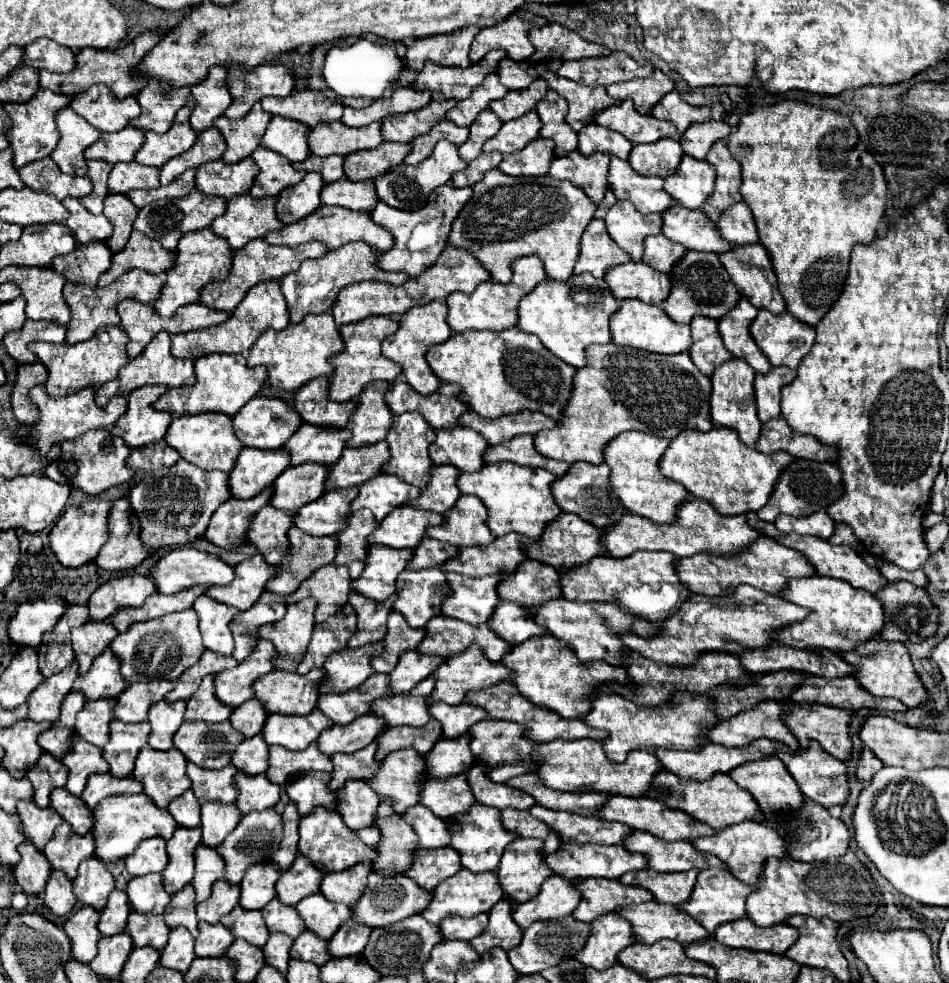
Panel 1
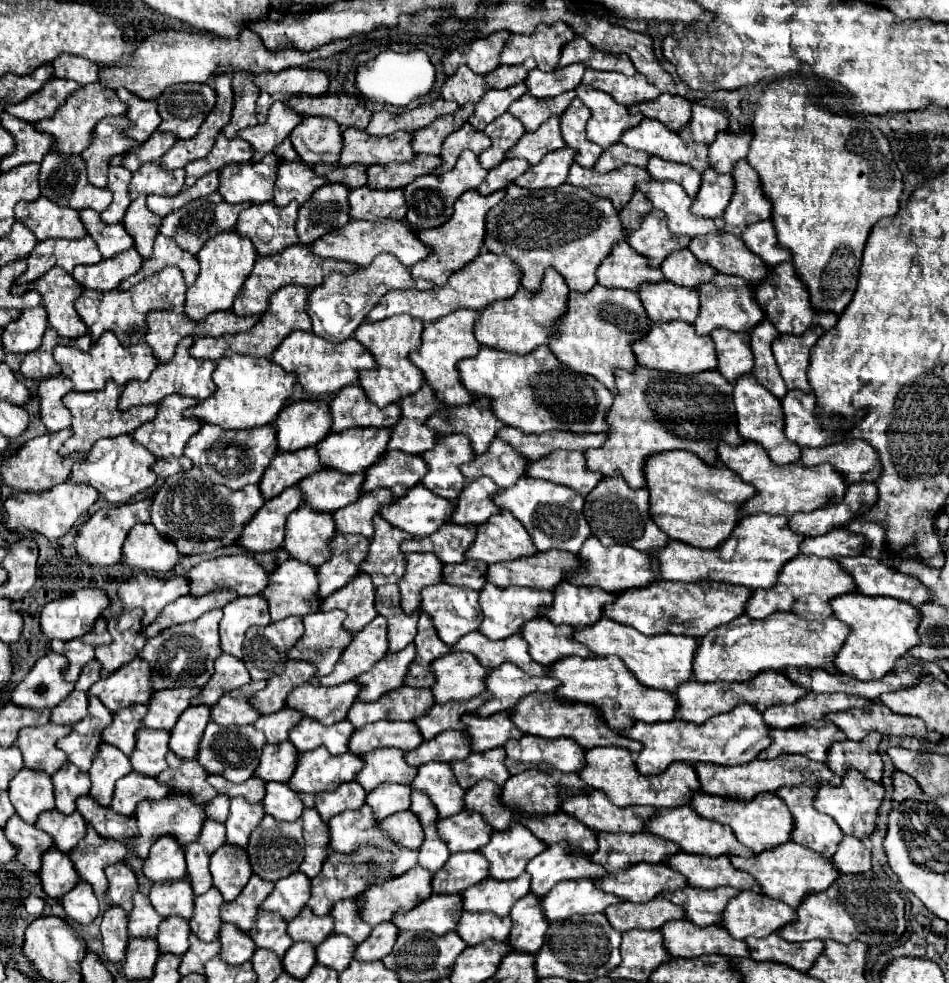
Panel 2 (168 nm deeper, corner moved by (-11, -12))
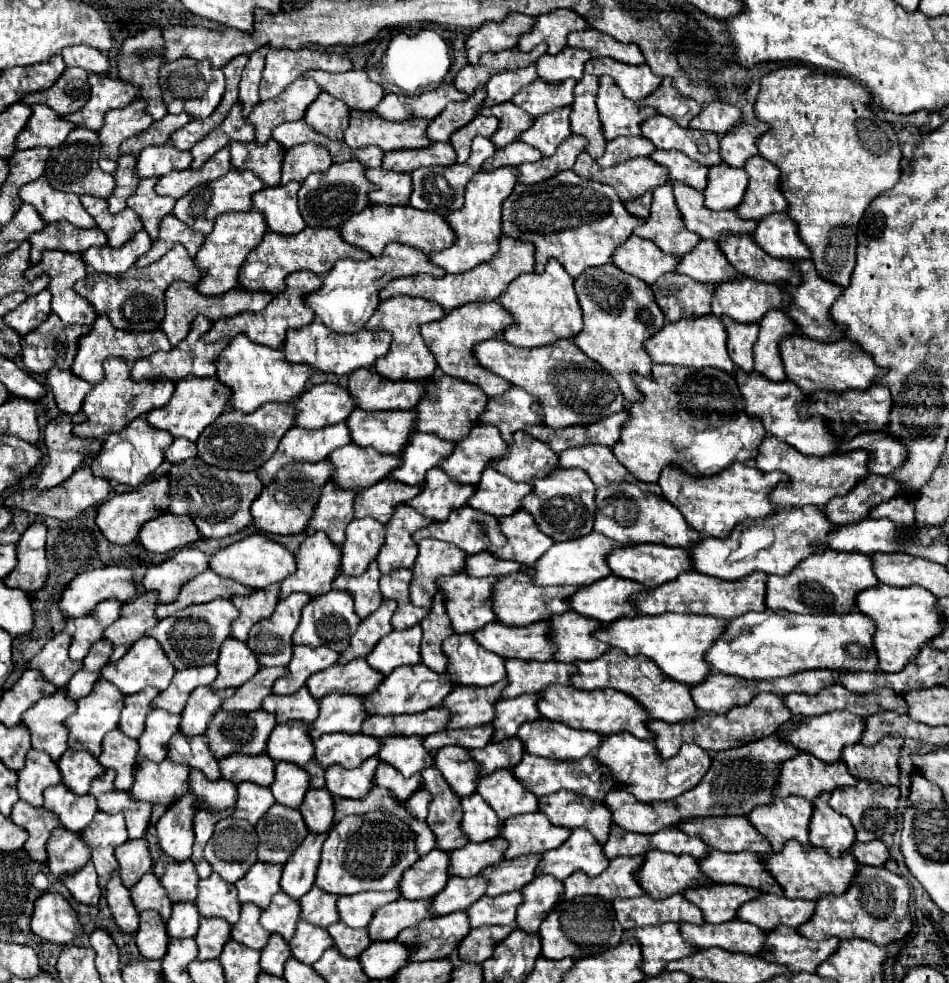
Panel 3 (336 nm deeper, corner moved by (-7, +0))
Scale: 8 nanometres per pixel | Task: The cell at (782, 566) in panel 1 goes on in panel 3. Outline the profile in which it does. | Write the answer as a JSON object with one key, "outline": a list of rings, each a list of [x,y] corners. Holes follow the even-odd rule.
{"outline":[[[826,550],[824,554],[802,560],[788,576],[768,576],[766,606],[770,610],[786,610],[798,614],[848,614],[856,608],[858,592],[880,586],[874,576],[872,558],[866,554]]]}

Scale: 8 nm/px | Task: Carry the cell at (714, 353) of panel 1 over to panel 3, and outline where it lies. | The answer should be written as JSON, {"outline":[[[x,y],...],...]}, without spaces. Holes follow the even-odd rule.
{"outline":[[[724,318],[726,330],[728,330],[728,354],[732,362],[744,370],[752,372],[754,370],[754,356],[752,356],[752,346],[754,340],[758,340],[758,324],[740,324],[730,318]]]}

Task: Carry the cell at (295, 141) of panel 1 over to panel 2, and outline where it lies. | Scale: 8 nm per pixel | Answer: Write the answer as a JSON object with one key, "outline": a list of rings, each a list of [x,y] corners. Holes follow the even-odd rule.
{"outline":[[[304,118],[290,132],[290,142],[306,166],[334,164],[342,146],[342,130],[326,118]]]}

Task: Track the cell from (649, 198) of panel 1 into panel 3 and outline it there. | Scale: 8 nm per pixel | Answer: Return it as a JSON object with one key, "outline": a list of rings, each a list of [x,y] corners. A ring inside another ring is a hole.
{"outline":[[[670,182],[670,184],[674,186],[676,204],[678,204],[678,210],[682,212],[682,218],[684,218],[684,222],[686,222],[686,228],[690,228],[690,230],[698,232],[702,238],[706,238],[706,240],[714,240],[714,242],[720,242],[724,234],[734,234],[734,236],[754,234],[754,230],[756,230],[756,226],[758,226],[758,222],[756,222],[756,220],[742,220],[742,218],[738,216],[738,212],[736,212],[736,210],[718,210],[718,212],[716,212],[716,210],[710,210],[710,208],[706,208],[706,206],[704,206],[704,194],[702,194],[700,190],[694,190],[694,188],[686,186],[686,184],[674,184],[674,182]]]}

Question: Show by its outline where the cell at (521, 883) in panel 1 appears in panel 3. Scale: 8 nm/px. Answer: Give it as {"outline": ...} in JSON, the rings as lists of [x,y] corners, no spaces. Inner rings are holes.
{"outline":[[[576,828],[566,844],[544,854],[538,874],[552,874],[558,880],[566,880],[578,870],[586,872],[588,876],[598,876],[606,868],[608,858],[604,856],[602,844],[598,844],[598,840],[594,840],[586,828]]]}

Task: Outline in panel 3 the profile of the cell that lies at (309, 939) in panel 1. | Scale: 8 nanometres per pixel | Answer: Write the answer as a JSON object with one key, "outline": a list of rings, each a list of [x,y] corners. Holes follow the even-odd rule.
{"outline":[[[334,922],[332,926],[328,926],[328,932],[334,938],[334,946],[350,958],[358,958],[372,942],[366,928],[350,928],[342,922]]]}

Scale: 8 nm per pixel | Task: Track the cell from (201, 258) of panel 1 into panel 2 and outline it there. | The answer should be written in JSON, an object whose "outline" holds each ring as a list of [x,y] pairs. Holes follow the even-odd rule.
{"outline":[[[224,232],[224,234],[210,238],[196,254],[196,258],[200,262],[200,274],[198,274],[194,286],[190,286],[186,292],[186,304],[184,304],[186,318],[198,322],[212,312],[230,310],[244,280],[252,272],[256,256],[258,254],[254,252],[254,246],[250,244],[250,240],[238,238],[238,236],[234,236],[234,232]]]}

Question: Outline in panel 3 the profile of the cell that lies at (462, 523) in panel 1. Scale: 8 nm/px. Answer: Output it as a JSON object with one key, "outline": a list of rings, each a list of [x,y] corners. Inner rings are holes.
{"outline":[[[518,510],[514,516],[500,518],[502,532],[508,538],[504,548],[494,548],[494,554],[502,560],[514,560],[522,566],[534,566],[536,560],[554,544],[554,540],[544,534],[530,512]]]}

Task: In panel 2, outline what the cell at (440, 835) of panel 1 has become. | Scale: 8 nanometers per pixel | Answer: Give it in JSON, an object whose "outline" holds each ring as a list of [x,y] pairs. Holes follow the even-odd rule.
{"outline":[[[462,810],[450,818],[444,818],[436,824],[440,840],[448,846],[452,854],[456,852],[474,852],[490,840],[492,828],[486,828],[486,822],[478,818],[476,812]]]}

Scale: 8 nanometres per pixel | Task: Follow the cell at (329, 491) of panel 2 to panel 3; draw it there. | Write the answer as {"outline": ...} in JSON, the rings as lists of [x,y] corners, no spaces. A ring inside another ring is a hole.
{"outline":[[[356,444],[338,448],[328,458],[334,460],[336,470],[332,480],[340,488],[370,488],[388,478],[390,472],[402,464],[400,456],[380,454],[372,448],[360,448]]]}

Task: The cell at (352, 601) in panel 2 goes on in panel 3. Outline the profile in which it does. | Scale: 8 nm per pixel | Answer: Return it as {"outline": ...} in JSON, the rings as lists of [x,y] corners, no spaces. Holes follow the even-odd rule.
{"outline":[[[374,562],[362,576],[338,576],[332,586],[338,590],[352,592],[352,596],[356,600],[358,616],[366,618],[372,612],[376,612],[384,600],[378,580],[380,580],[380,570],[378,570],[378,564]]]}

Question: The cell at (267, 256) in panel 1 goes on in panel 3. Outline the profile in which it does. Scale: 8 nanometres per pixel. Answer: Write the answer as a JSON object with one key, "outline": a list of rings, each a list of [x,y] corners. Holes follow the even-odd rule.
{"outline":[[[306,226],[302,232],[294,236],[282,236],[276,232],[266,232],[264,240],[254,248],[248,258],[244,260],[244,266],[240,270],[240,286],[246,290],[264,290],[264,292],[284,292],[286,288],[286,276],[298,270],[310,270],[318,276],[326,276],[334,264],[342,258],[352,260],[368,260],[368,252],[362,248],[356,248],[352,244],[346,244],[340,236],[340,228],[310,228]]]}

